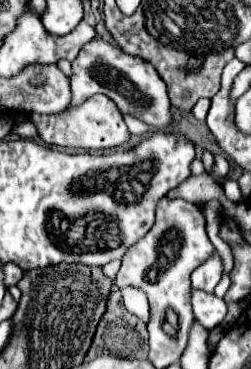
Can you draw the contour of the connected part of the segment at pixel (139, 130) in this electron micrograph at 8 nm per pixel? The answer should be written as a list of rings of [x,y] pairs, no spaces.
[[[124,115],[124,123],[126,123],[126,127],[128,127],[128,131],[130,131],[132,135],[142,135],[142,133],[148,131],[148,125],[146,125],[144,121],[140,121],[138,117]]]

